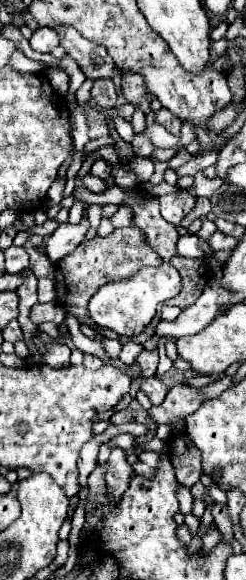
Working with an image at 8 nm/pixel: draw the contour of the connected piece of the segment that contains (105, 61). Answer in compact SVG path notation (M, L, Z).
M60 27L60 45L80 65L88 79L114 79L114 61L102 45L86 41L76 29Z

